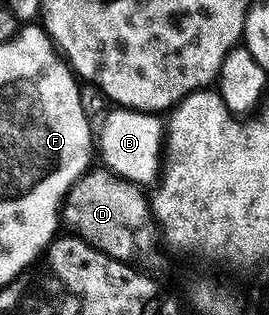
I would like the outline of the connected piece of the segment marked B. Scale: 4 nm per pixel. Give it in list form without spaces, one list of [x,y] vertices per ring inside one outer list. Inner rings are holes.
[[[117,107],[104,120],[104,125],[98,128],[98,156],[104,159],[103,167],[113,176],[137,186],[155,185],[162,172],[162,149],[166,144],[166,128],[159,115],[151,112],[137,112],[130,108]]]

